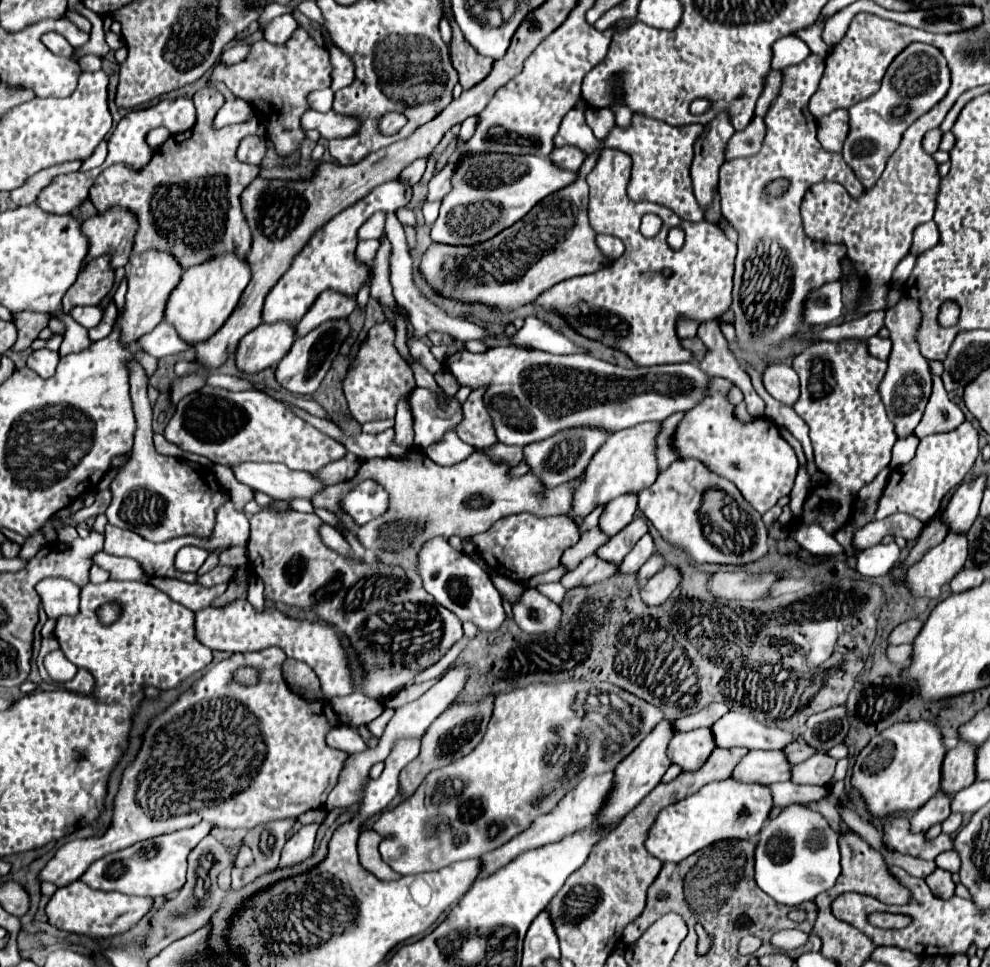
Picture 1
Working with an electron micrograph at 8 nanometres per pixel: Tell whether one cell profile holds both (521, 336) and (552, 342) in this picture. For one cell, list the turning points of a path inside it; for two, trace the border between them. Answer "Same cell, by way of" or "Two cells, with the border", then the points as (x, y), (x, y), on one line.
Same cell, by way of (537, 335)

